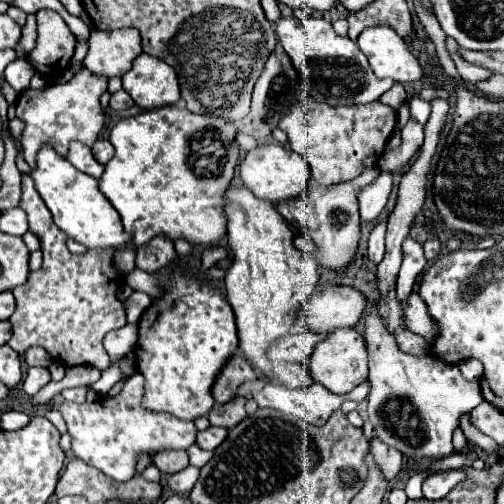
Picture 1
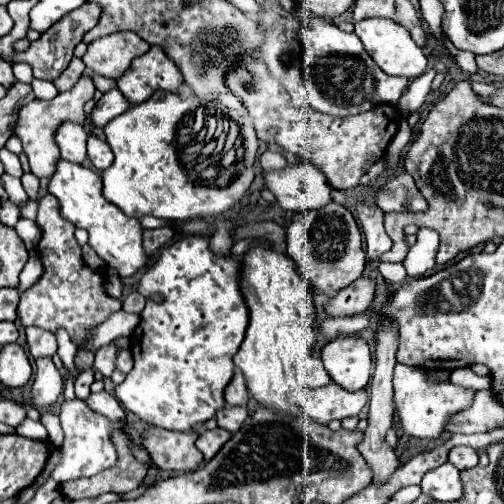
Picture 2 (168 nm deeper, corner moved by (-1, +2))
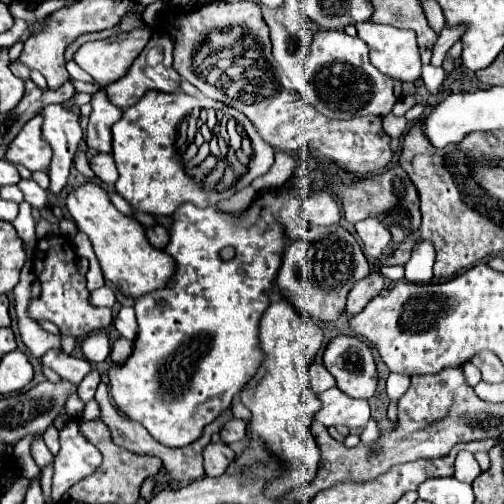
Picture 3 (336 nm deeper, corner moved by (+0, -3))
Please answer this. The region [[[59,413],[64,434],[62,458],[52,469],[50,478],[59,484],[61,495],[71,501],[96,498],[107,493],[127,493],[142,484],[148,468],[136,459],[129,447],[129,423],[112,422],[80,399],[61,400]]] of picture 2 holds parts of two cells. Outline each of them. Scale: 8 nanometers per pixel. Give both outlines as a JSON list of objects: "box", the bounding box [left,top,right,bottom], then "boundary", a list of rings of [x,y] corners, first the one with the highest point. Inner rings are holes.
[{"box":[50,399,130,485],"boundary":[[[80,399],[61,400],[59,413],[59,420],[64,434],[61,446],[62,458],[56,464],[56,467],[52,469],[50,478],[55,480],[57,484],[62,485],[62,483],[69,482],[69,480],[91,477],[110,467],[115,467],[117,452],[111,442],[111,431],[119,429],[130,432],[129,423],[112,422],[111,419],[96,414],[96,411],[87,406],[86,401]]]},{"box":[59,431,148,500],"boundary":[[[111,431],[111,442],[117,452],[115,467],[91,477],[69,480],[59,485],[61,495],[72,500],[96,498],[107,493],[122,494],[135,490],[146,477],[148,468],[136,459],[129,447],[128,432]]]}]

